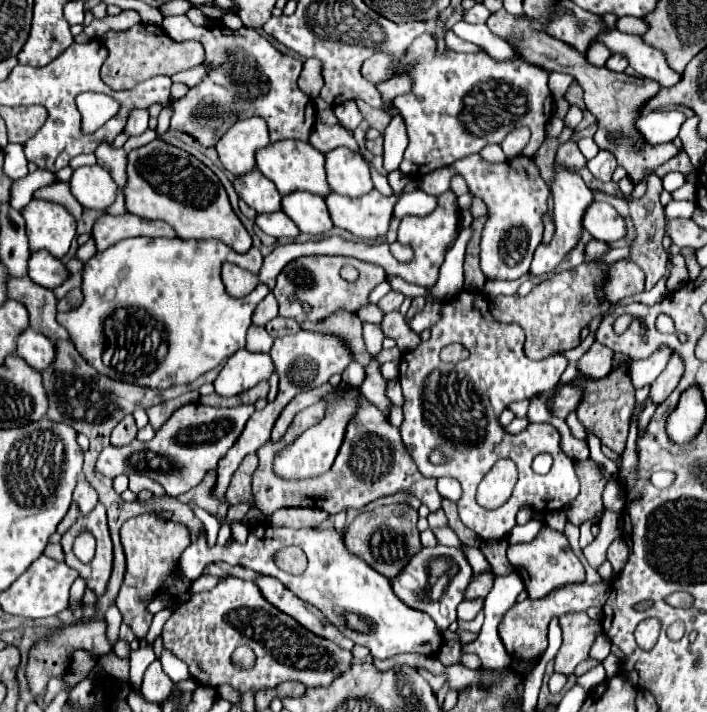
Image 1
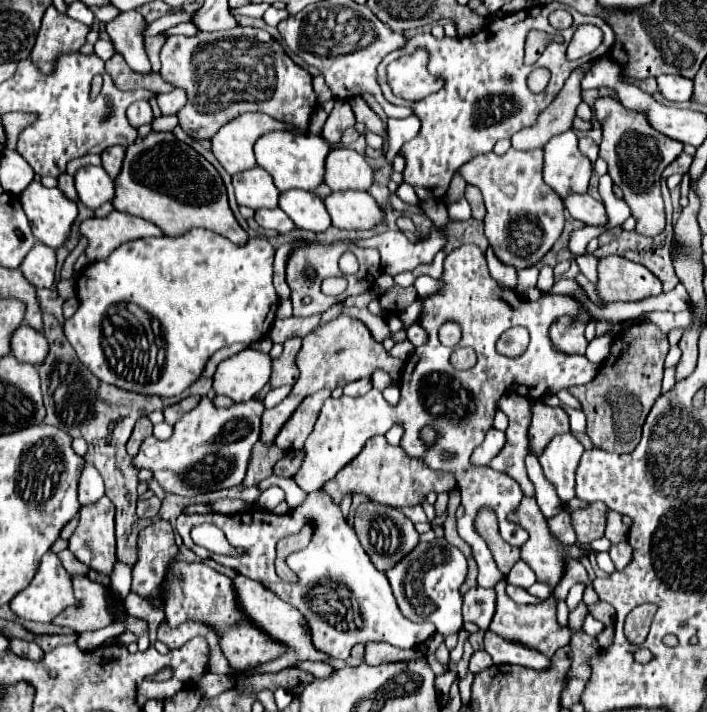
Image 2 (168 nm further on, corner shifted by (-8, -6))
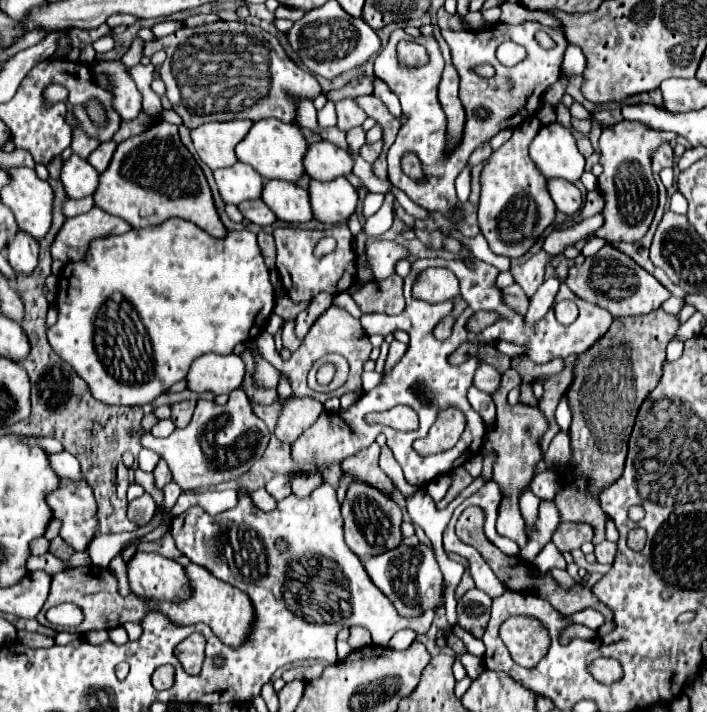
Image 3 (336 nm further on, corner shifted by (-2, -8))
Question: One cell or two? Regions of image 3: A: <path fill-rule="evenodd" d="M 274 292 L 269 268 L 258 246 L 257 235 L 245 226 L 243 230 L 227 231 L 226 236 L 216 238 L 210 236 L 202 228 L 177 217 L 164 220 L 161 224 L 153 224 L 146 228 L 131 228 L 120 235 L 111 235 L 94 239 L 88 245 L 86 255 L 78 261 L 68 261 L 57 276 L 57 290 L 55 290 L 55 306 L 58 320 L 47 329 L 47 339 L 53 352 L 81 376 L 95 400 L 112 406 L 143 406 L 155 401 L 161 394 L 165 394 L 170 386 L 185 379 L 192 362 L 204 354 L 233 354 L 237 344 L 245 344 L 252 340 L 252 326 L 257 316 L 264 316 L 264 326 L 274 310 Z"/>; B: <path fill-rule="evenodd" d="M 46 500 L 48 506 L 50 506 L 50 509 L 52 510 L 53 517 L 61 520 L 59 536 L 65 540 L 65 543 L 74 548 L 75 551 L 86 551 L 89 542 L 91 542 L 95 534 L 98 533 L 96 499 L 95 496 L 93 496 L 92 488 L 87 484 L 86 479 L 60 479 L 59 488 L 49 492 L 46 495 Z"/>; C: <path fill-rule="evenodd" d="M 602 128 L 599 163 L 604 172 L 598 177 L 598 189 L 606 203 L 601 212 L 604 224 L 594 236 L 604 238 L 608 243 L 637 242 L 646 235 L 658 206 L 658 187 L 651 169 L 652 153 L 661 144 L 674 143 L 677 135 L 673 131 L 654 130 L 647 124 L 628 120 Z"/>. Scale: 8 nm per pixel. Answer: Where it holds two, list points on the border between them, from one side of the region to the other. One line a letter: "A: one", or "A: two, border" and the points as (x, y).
A: one
B: one
C: one

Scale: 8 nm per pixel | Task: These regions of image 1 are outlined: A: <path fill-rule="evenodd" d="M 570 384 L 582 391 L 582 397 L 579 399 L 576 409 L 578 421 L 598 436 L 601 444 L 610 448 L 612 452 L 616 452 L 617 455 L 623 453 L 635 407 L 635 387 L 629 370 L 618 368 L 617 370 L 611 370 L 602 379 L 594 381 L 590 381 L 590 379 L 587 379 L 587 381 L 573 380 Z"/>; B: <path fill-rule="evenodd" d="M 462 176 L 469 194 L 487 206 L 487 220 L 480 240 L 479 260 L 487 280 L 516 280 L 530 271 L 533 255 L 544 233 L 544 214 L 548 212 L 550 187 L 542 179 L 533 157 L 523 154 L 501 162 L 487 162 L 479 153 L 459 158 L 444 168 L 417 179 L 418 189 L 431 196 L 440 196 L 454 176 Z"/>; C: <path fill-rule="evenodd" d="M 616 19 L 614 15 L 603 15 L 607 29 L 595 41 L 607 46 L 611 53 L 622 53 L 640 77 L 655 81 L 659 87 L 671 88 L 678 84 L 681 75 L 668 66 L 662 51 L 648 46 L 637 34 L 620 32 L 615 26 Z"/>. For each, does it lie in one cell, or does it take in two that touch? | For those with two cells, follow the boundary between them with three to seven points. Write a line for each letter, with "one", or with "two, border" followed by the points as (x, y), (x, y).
A: one
B: one
C: one

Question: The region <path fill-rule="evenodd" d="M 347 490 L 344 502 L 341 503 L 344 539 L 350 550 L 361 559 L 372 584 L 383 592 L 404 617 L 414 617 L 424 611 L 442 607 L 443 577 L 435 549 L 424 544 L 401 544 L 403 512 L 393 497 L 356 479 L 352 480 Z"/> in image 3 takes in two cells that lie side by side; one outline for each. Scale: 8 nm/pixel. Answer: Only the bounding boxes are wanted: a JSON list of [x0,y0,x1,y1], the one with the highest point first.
[[341,480,402,559],[361,544,444,617]]

